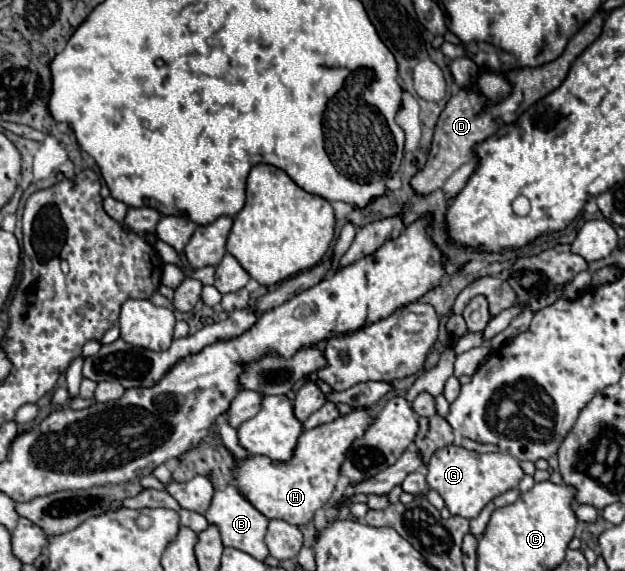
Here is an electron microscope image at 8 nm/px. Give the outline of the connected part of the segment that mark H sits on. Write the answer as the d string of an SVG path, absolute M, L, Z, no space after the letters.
M356 407L350 413L340 415L336 421L304 431L298 439L294 457L286 463L272 461L262 455L248 457L242 465L234 467L234 477L238 479L240 493L268 519L282 519L298 527L306 525L314 513L332 497L348 447L352 441L364 435L370 423L370 411L366 407Z

